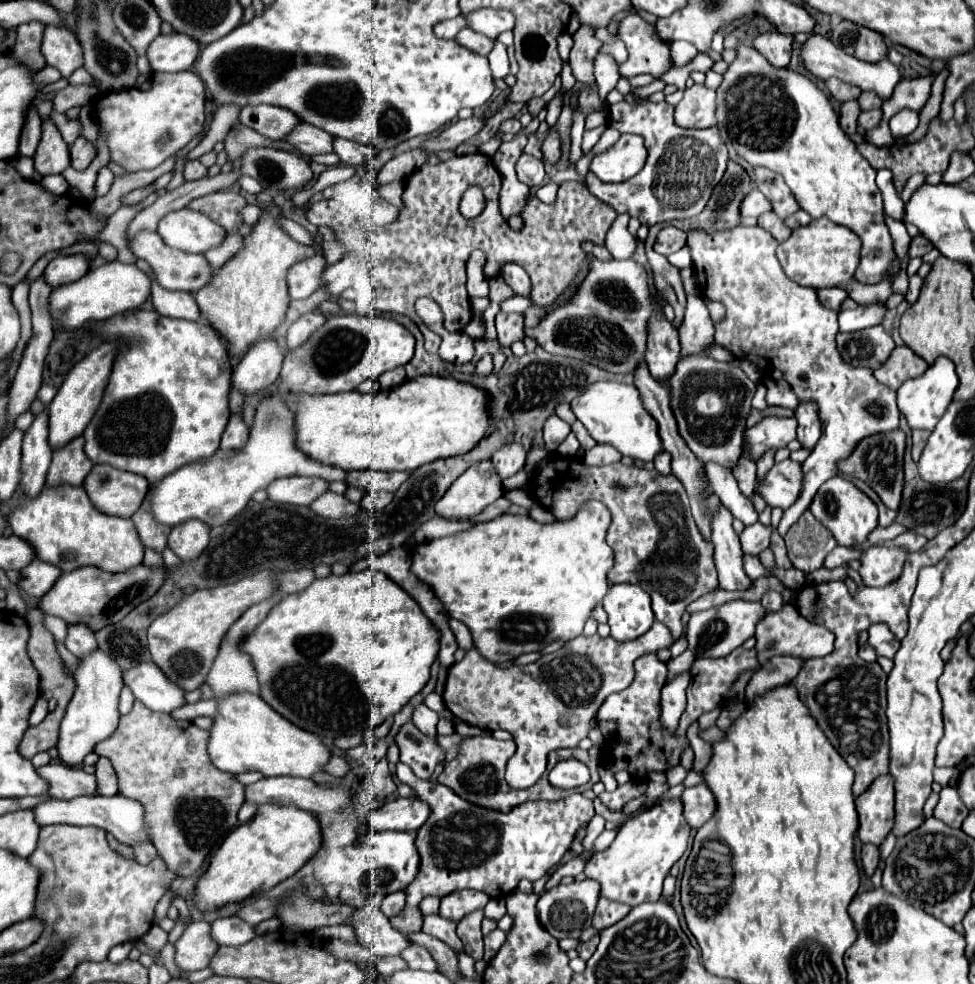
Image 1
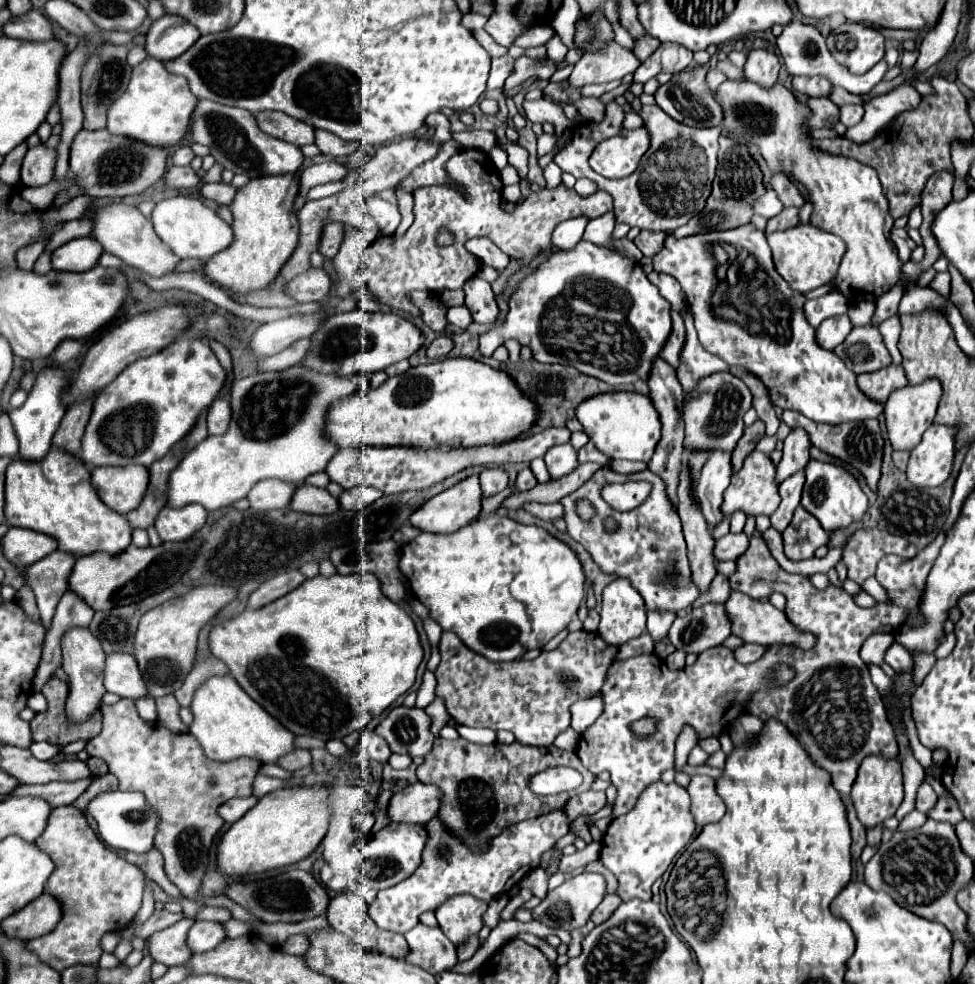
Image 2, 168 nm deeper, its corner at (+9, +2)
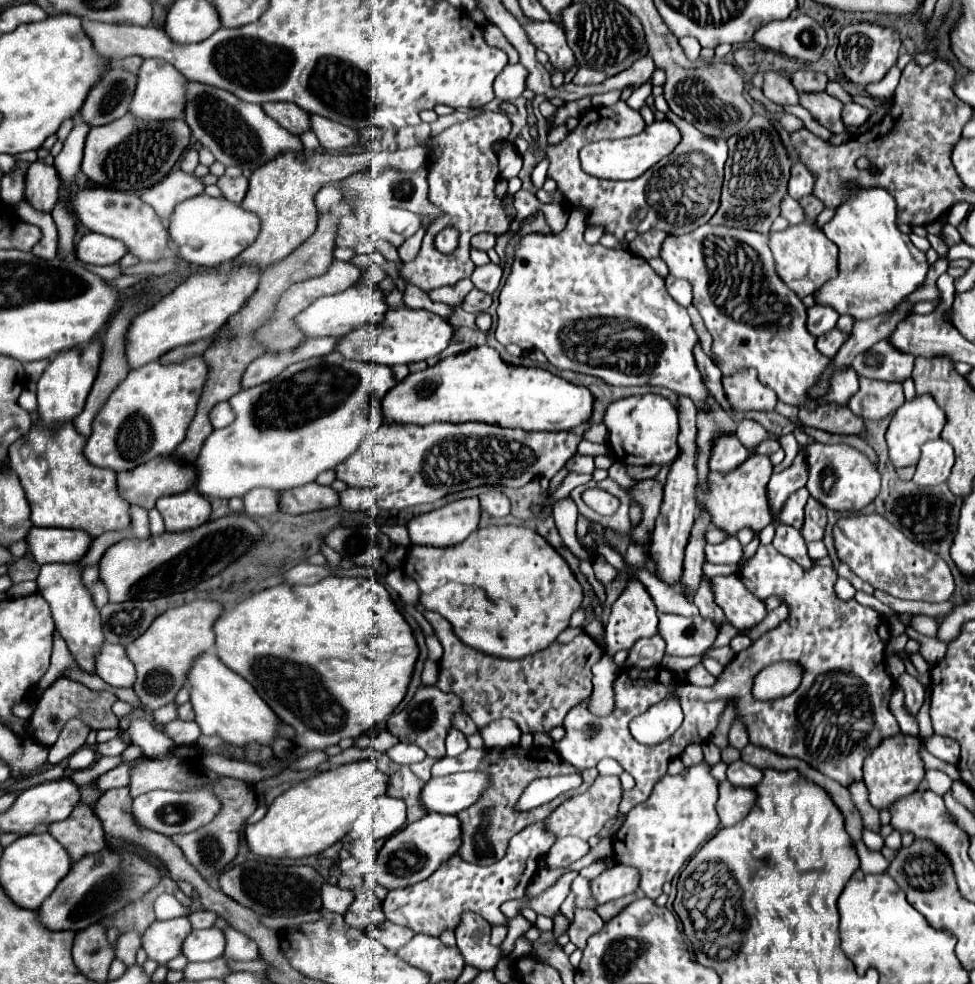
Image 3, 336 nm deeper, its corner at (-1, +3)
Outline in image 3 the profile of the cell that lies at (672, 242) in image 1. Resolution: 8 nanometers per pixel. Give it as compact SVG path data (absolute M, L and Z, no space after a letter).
M650 231L650 233L638 235L630 243L630 251L642 259L654 259L660 255L660 247L662 247L664 239L666 239L666 233L662 233L662 231Z

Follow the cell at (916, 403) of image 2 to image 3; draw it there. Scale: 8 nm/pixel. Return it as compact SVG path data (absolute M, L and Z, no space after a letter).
M922 395L916 397L912 401L906 401L894 415L890 421L890 427L886 431L886 443L888 443L888 457L892 461L892 465L896 469L900 467L910 467L918 463L920 457L920 447L928 441L940 439L942 427L944 427L944 411L934 403L934 399L930 395Z

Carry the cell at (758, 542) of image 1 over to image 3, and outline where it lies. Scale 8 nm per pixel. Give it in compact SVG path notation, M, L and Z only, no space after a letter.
M728 537L726 541L718 543L718 545L706 545L704 547L704 555L708 563L728 563L728 565L736 565L742 557L742 545L736 537Z

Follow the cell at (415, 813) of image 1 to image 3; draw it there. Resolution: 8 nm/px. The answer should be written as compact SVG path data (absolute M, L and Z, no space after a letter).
M482 771L452 773L446 777L432 777L422 791L422 805L426 811L456 815L474 805L490 785L490 777Z

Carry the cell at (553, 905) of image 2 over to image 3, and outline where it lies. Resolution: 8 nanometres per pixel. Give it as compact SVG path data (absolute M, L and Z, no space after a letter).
M616 863L614 867L606 869L598 879L590 881L590 887L598 903L608 903L634 893L638 889L638 881L640 877L634 867Z

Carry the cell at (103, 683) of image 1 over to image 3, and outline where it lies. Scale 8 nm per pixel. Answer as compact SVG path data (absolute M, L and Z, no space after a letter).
M48 563L42 565L38 575L38 591L48 601L52 619L56 625L56 631L66 641L70 653L74 655L76 663L82 665L88 673L94 673L94 655L98 647L104 643L102 637L102 623L98 621L98 609L94 605L94 599L86 585L82 583L82 571L80 565L64 565L64 563Z

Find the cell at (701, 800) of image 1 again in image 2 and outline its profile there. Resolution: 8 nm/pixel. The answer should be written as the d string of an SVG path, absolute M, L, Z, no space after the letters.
M692 776L686 790L692 798L692 816L698 830L710 822L718 822L726 814L726 806L714 790L714 778Z

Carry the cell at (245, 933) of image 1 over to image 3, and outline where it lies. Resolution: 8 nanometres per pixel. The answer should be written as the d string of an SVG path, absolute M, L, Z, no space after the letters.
M218 927L192 931L182 943L182 955L188 961L212 961L224 953L224 935Z

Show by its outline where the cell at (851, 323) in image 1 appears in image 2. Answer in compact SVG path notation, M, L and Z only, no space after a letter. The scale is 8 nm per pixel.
M848 314L840 316L840 318L828 318L818 326L816 340L822 348L834 350L840 342L844 342L844 338L848 336L850 330L852 330L852 322L850 322Z

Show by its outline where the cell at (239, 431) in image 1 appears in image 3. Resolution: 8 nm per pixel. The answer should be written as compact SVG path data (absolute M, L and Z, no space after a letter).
M218 403L214 405L214 409L210 411L210 423L214 429L220 429L220 427L226 427L234 421L234 413L230 409L228 403Z

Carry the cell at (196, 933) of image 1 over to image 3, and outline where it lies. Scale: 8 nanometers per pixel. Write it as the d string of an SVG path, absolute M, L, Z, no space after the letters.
M176 917L166 921L154 921L146 927L142 933L142 947L148 955L148 959L158 961L160 965L166 965L170 959L180 955L182 941L192 931L188 917Z

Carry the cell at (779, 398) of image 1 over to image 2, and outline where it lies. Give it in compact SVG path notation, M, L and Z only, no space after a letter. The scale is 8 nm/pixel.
M784 410L782 420L790 428L802 426L810 434L810 440L818 450L854 466L866 478L870 490L876 492L876 486L878 486L878 480L880 480L882 456L884 456L884 436L882 436L882 430L880 430L880 422L876 418L874 420L858 420L858 422L844 422L844 424L838 424L838 426L828 426L828 424L812 422L808 418L804 418L800 412Z

